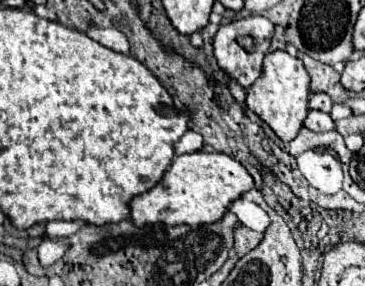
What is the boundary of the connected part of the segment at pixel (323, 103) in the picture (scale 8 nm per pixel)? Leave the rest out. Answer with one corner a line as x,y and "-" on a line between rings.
311,94
311,100
309,100
309,108
317,108
317,110
323,110
323,112
331,112
331,98
327,94

